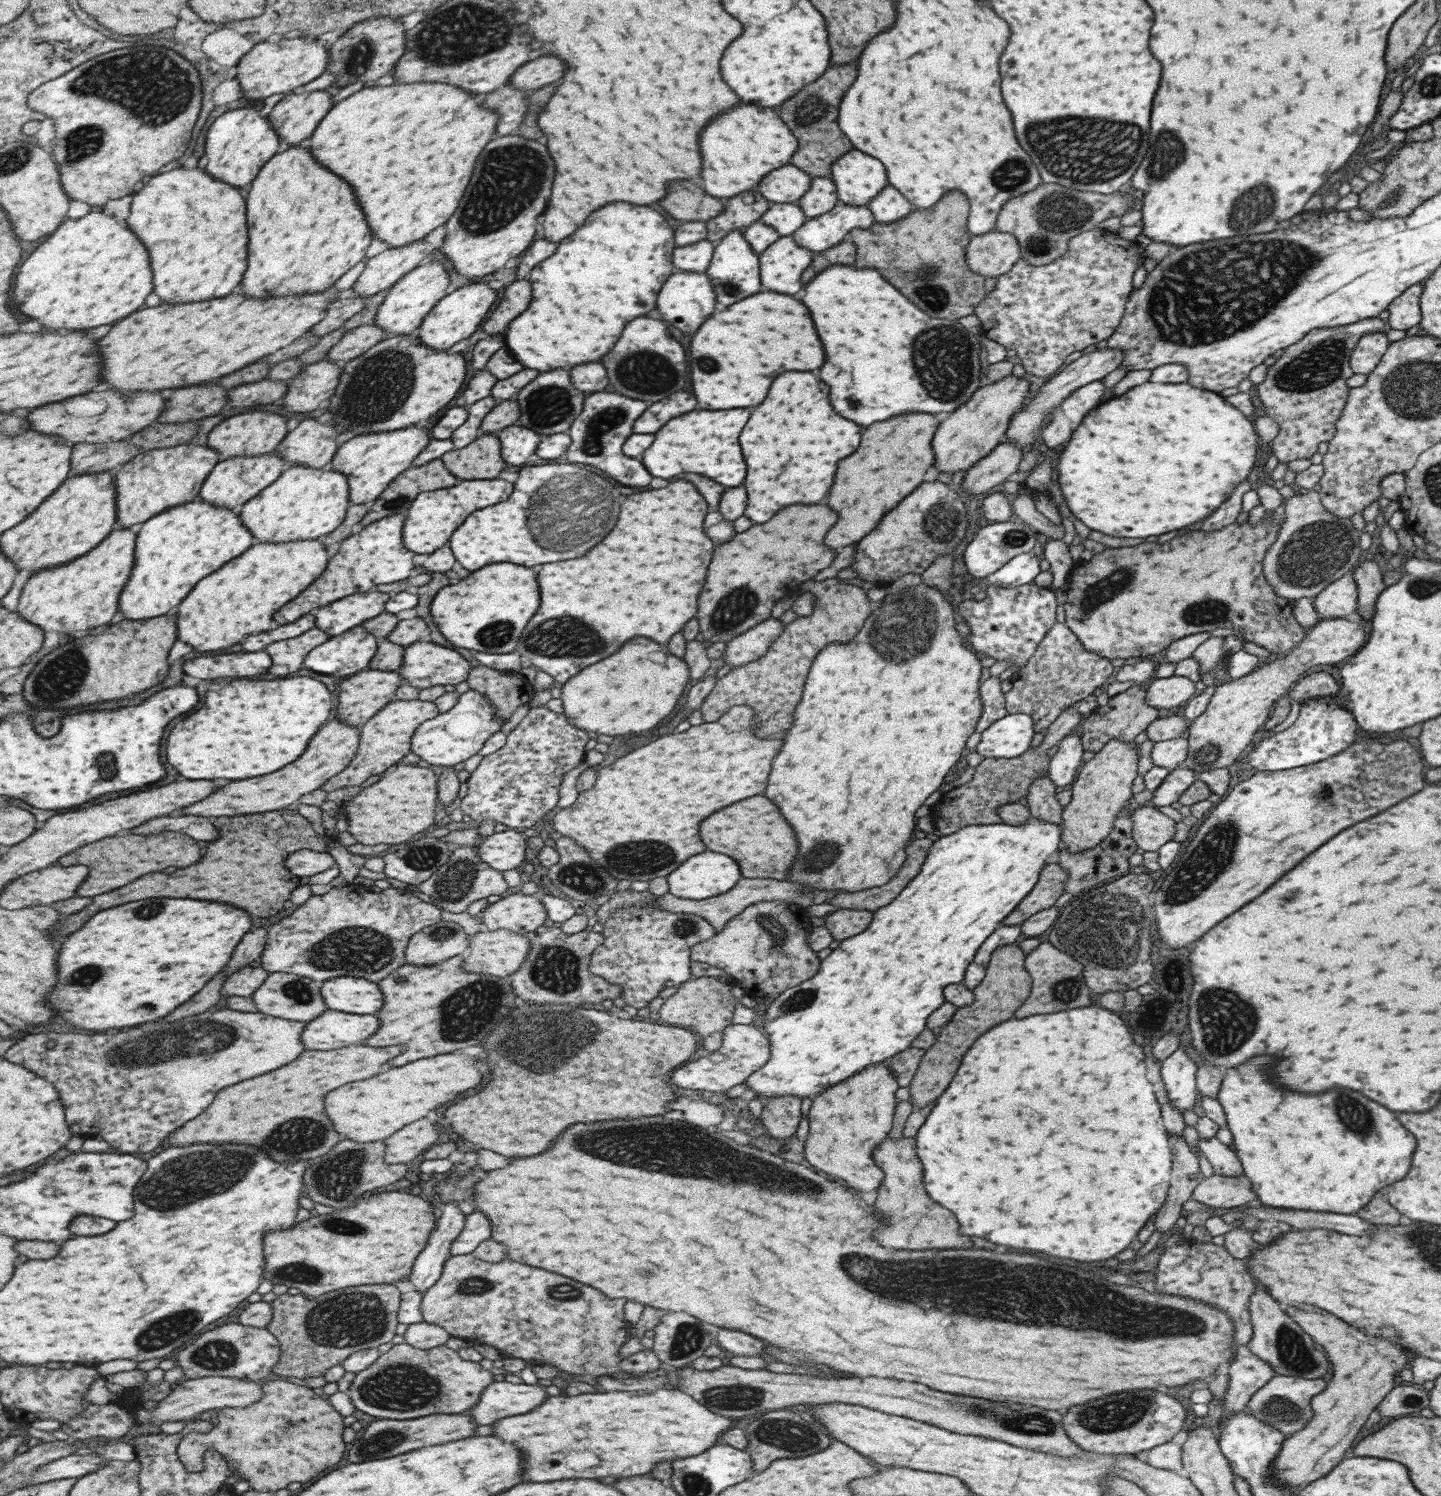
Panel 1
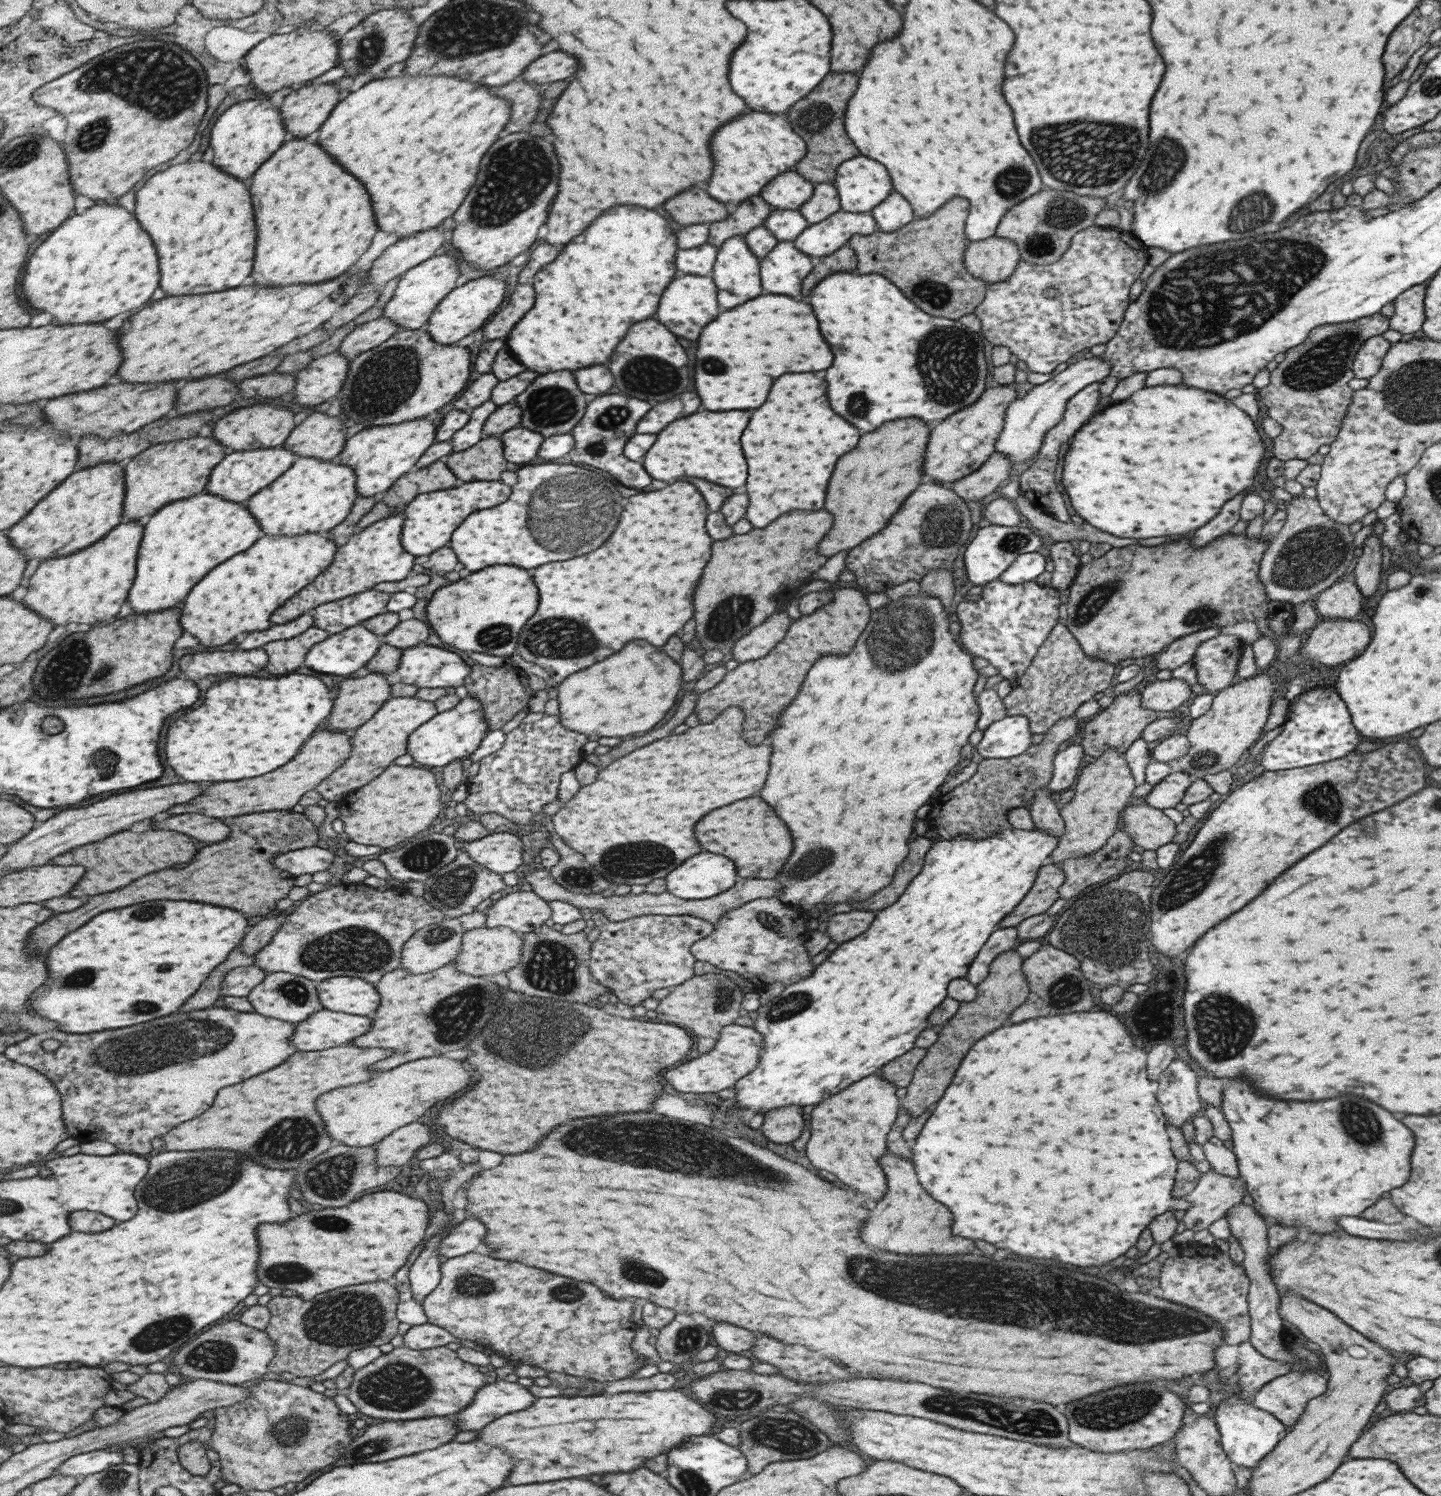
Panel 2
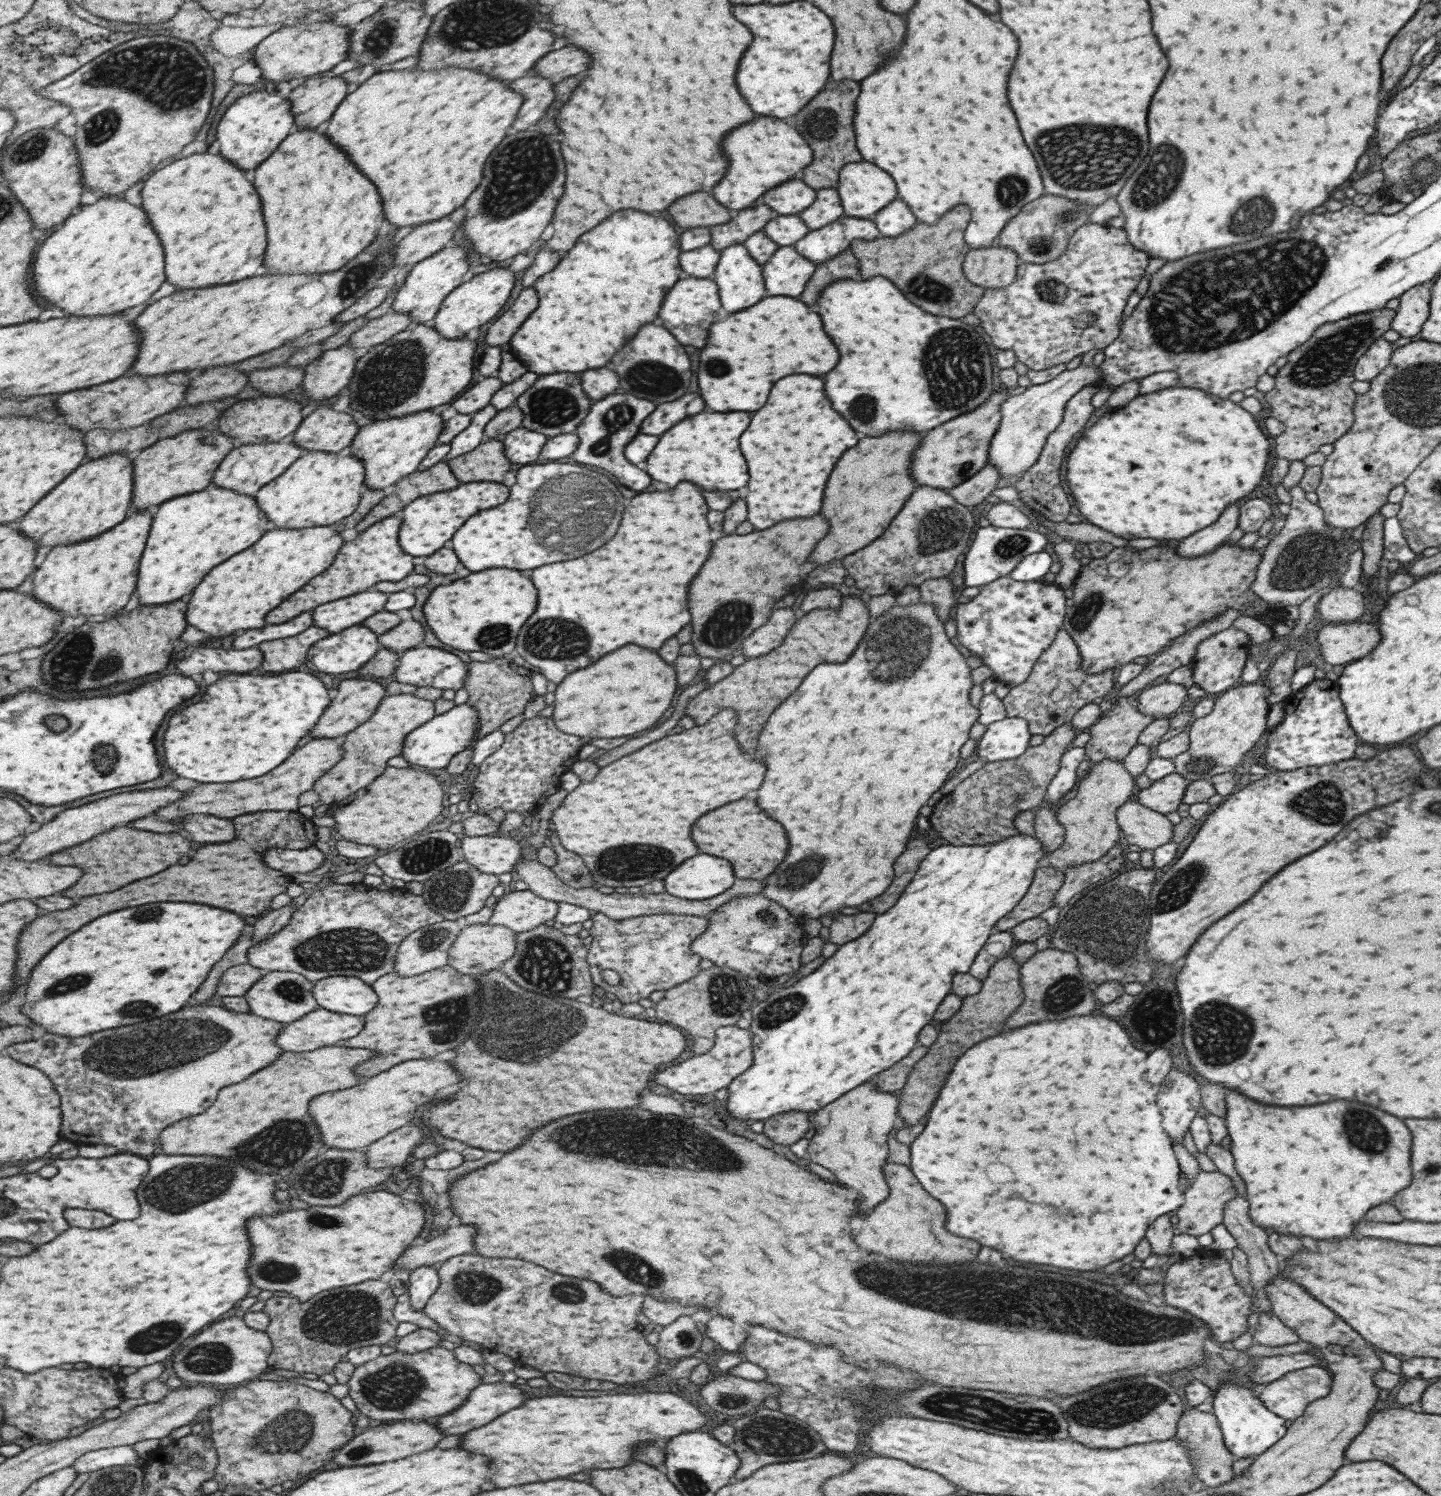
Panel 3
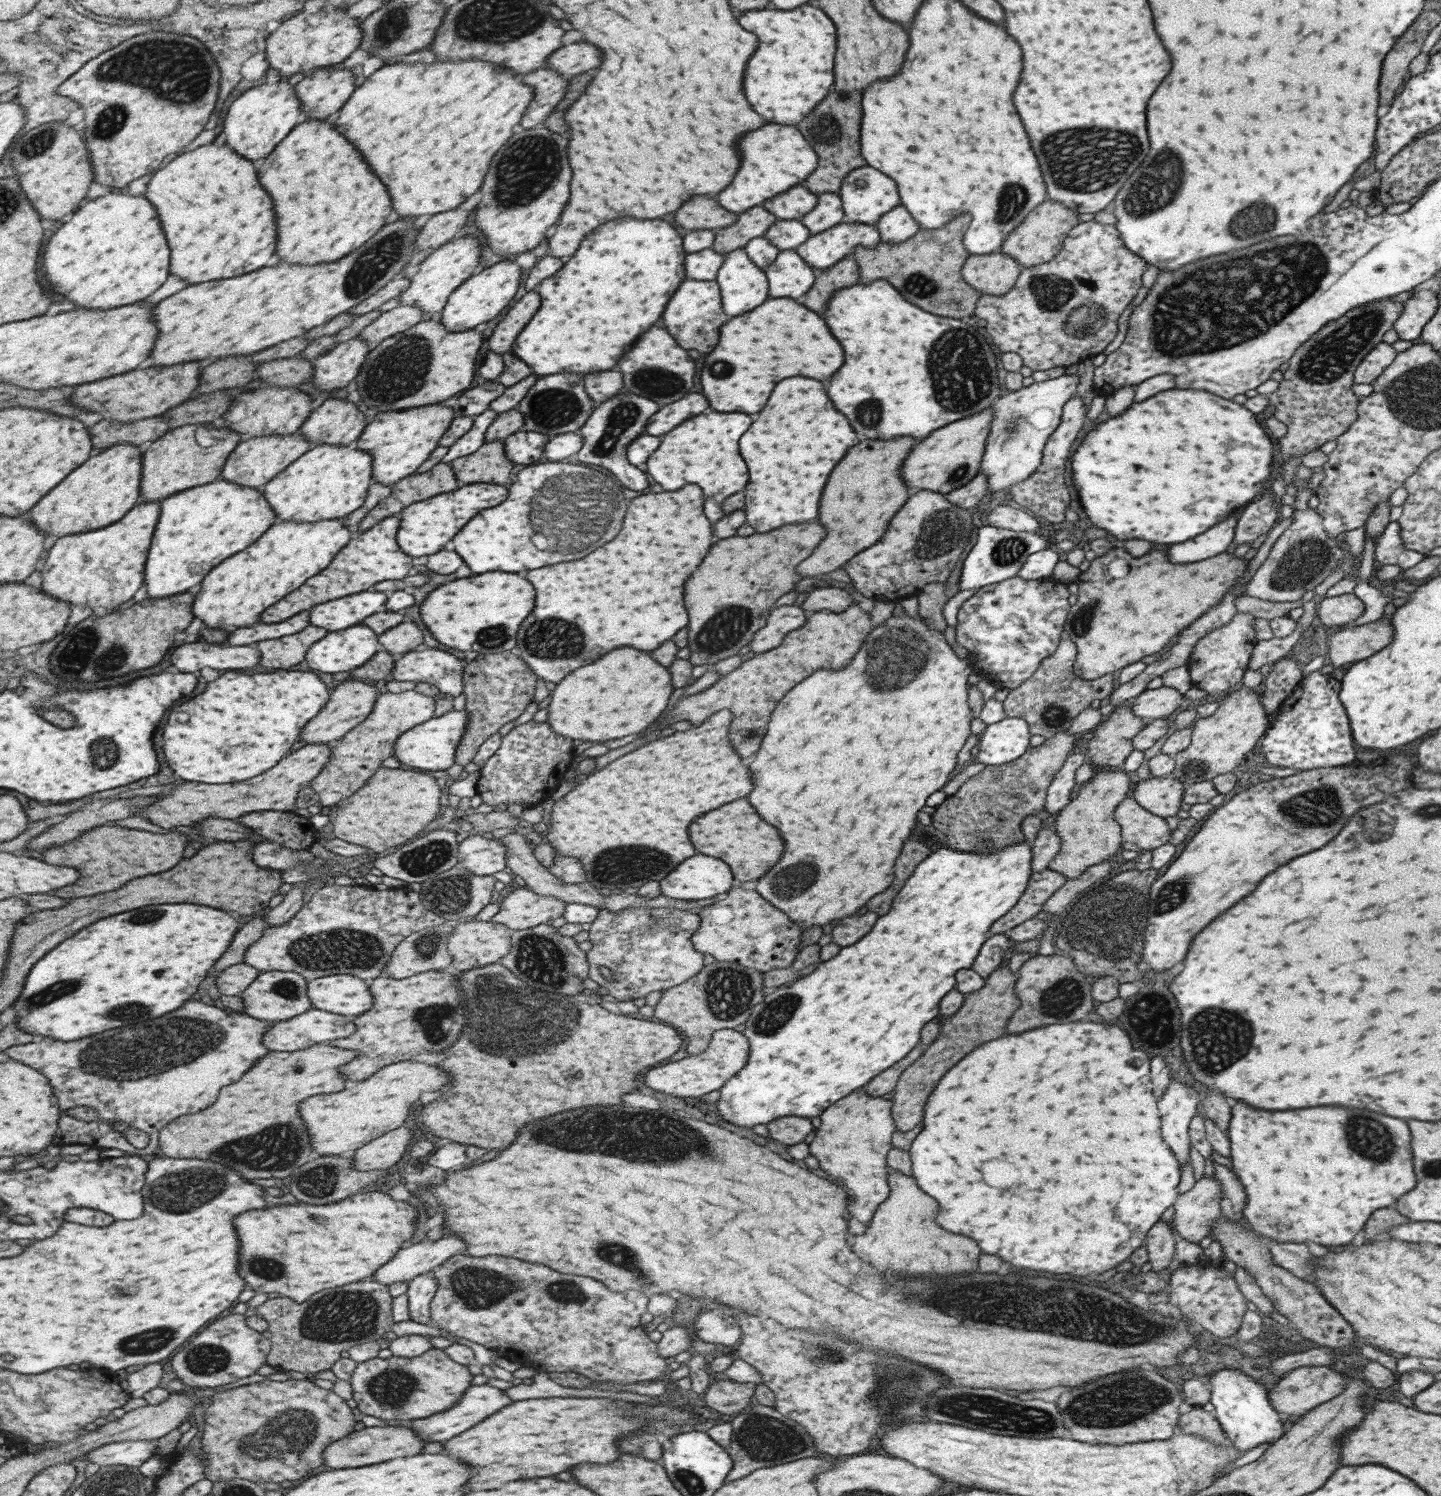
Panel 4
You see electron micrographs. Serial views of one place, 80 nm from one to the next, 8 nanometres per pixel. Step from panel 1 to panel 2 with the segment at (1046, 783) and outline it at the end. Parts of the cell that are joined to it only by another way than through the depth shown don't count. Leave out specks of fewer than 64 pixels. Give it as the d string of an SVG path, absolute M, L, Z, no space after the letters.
M1045 786L1034 792L1034 797L1030 800L1030 817L1035 829L1039 829L1059 838L1064 826L1060 817L1057 804L1051 799L1051 792Z

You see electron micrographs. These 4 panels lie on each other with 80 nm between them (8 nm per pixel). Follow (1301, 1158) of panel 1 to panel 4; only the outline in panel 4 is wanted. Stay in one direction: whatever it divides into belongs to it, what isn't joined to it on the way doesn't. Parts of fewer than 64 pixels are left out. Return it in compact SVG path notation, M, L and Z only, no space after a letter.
M1235 1102L1230 1106L1230 1119L1225 1130L1230 1146L1230 1159L1232 1160L1232 1171L1243 1186L1246 1196L1245 1206L1242 1208L1244 1219L1250 1224L1251 1230L1261 1236L1262 1240L1276 1240L1286 1242L1317 1242L1321 1246L1339 1246L1349 1244L1357 1230L1365 1224L1369 1214L1377 1208L1391 1207L1391 1202L1411 1190L1415 1186L1415 1176L1411 1168L1411 1150L1409 1150L1409 1130L1407 1124L1389 1118L1377 1112L1369 1112L1363 1108L1341 1108L1341 1106L1319 1106L1319 1108L1303 1108L1303 1110L1255 1110L1243 1102Z

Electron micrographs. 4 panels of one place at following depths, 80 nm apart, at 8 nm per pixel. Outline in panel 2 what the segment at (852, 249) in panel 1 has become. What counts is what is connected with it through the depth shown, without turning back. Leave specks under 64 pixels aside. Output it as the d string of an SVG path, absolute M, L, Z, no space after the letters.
M847 244L840 246L827 256L817 258L813 257L811 260L814 262L812 269L803 278L801 290L807 296L809 290L815 286L815 282L819 282L828 274L836 273L839 271L849 271L850 273L857 274L856 272L856 256L854 255L851 247Z

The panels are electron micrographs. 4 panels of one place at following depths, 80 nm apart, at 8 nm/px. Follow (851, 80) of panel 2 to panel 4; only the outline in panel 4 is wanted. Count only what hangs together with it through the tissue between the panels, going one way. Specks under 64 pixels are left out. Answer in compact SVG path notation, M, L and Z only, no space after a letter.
M831 86L827 98L823 98L810 113L807 113L796 125L796 129L806 139L807 144L817 155L817 164L808 174L803 184L813 194L837 194L842 178L857 167L867 165L860 155L859 124L861 110L859 110L859 92L837 94Z

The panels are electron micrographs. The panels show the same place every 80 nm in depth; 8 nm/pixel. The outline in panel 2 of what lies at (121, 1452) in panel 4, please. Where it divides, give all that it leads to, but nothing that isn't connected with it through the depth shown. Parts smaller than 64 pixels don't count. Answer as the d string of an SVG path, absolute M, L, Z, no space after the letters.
M106 1449L91 1451L71 1458L61 1468L54 1470L55 1475L86 1477L90 1474L101 1472L117 1464L125 1464L125 1457L122 1452Z

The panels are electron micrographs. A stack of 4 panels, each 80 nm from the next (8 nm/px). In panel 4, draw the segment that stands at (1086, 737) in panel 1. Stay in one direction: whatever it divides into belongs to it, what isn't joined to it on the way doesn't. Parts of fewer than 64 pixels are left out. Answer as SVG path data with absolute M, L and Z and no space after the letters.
M1131 701L1114 707L1093 730L1087 741L1087 753L1094 769L1121 768L1125 757L1134 749L1131 739L1144 727L1146 720L1131 714Z

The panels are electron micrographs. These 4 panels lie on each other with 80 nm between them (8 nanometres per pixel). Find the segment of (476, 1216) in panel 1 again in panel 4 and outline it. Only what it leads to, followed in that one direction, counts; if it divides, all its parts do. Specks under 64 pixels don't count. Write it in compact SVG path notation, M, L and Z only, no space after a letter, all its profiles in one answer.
M451 1234L435 1242L413 1244L409 1248L399 1250L399 1254L395 1254L395 1262L387 1262L387 1266L383 1266L375 1274L376 1281L387 1286L393 1282L409 1282L418 1274L433 1271L449 1256L459 1254L463 1248L465 1244L457 1236L451 1236Z

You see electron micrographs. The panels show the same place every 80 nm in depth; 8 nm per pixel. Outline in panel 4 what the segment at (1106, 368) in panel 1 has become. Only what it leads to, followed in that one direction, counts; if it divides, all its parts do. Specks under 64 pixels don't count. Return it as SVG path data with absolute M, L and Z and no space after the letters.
M1076 373L1063 374L1015 391L1004 391L996 398L991 406L992 419L978 471L987 477L987 494L1011 488L1037 470L1047 438L1059 424L1062 406L1075 394L1077 384L1079 376Z

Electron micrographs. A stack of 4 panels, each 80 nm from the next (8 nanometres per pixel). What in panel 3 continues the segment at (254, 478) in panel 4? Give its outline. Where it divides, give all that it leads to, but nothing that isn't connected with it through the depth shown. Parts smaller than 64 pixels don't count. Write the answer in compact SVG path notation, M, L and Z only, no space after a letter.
M292 437L280 442L241 446L225 457L218 472L214 474L214 483L241 495L255 496L258 490L281 477L287 469L290 469L295 462L299 461L299 458L307 453L307 449L299 447Z

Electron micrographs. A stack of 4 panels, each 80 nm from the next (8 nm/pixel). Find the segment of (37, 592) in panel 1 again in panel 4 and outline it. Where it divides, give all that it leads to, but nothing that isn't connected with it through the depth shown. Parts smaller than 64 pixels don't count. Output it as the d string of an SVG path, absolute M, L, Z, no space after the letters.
M143 502L111 526L59 538L39 570L42 590L73 606L87 606L96 613L115 612L130 604L145 582L146 562L161 513L162 502Z

